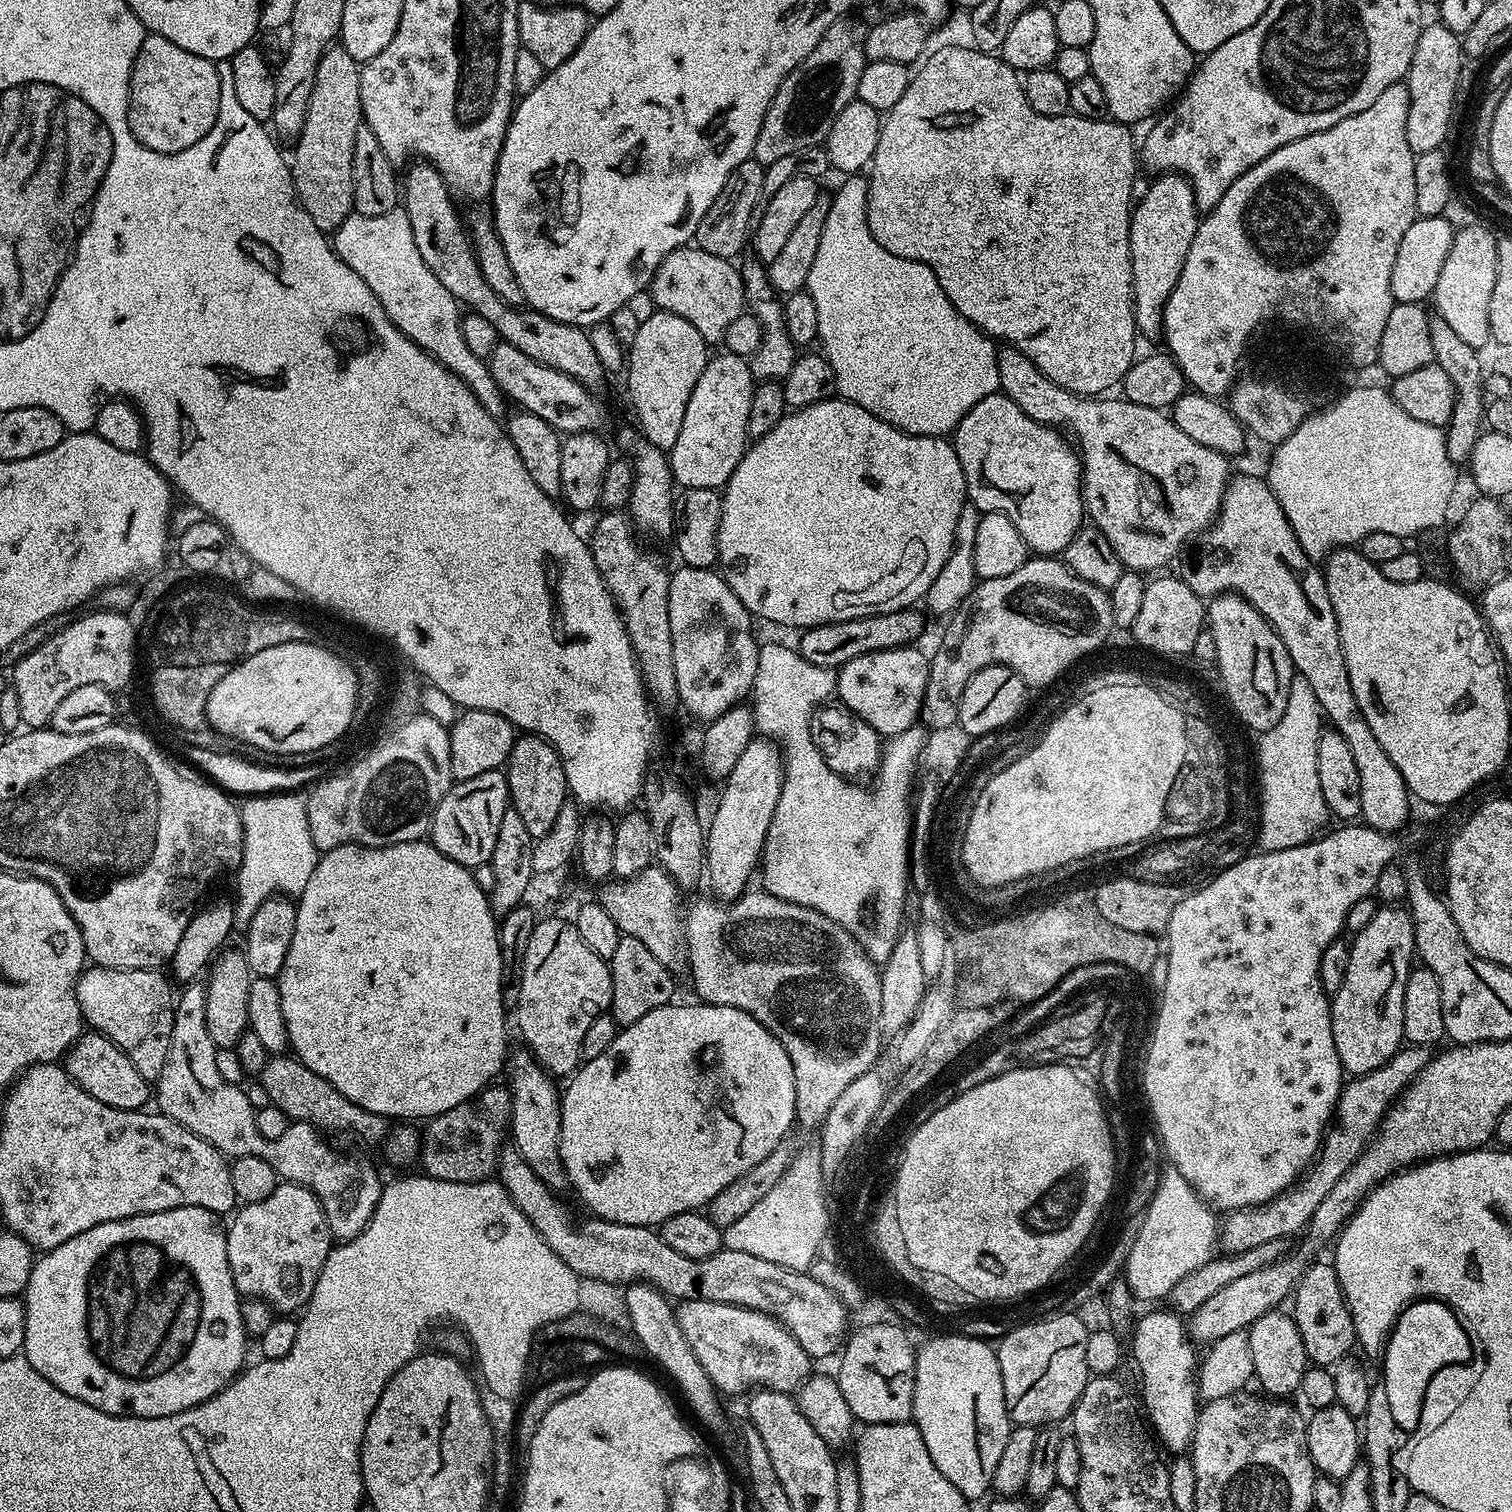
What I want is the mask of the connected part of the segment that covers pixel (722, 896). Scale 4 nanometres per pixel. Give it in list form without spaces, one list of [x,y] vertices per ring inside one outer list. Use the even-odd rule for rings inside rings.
[[[754,738],[746,750],[738,757],[734,770],[722,782],[724,788],[720,792],[720,801],[712,812],[712,825],[706,828],[706,880],[712,883],[712,888],[721,901],[731,902],[737,896],[743,896],[749,887],[748,879],[752,871],[757,871],[764,855],[764,841],[768,838],[770,822],[774,818],[774,810],[778,806],[778,798],[782,794],[784,781],[784,758],[780,755],[780,746],[775,740]]]

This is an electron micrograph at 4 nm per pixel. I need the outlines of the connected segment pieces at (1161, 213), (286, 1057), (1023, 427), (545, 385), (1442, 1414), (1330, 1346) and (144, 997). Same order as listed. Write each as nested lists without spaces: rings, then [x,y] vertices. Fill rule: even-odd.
[[[1160,174],[1155,177],[1156,180],[1144,192],[1144,197],[1135,201],[1132,217],[1130,218],[1130,254],[1132,255],[1132,305],[1134,306],[1134,318],[1136,319],[1136,331],[1141,337],[1161,335],[1164,326],[1164,307],[1182,274],[1182,266],[1186,266],[1186,254],[1190,254],[1190,242],[1194,242],[1196,225],[1198,223],[1198,209],[1196,207],[1196,192],[1192,184],[1188,181],[1187,176],[1179,174]]]
[[[292,1054],[269,1055],[266,1066],[258,1073],[258,1083],[270,1094],[271,1107],[286,1113],[289,1121],[310,1124],[321,1133],[353,1132],[360,1140],[383,1141],[390,1124],[387,1119],[373,1112],[363,1112],[350,1098],[338,1094],[326,1078],[314,1074]]]
[[[997,394],[982,398],[982,402],[978,402],[978,406],[974,406],[964,415],[962,422],[958,425],[954,433],[954,447],[960,459],[964,477],[966,478],[968,500],[979,512],[982,514],[986,512],[1006,514],[1006,518],[1010,518],[1010,522],[1014,522],[1018,534],[1022,534],[1022,538],[1026,542],[1028,549],[1033,553],[1039,554],[1041,557],[1055,557],[1057,554],[1063,553],[1064,548],[1074,538],[1074,534],[1080,531],[1082,525],[1085,523],[1086,513],[1084,511],[1080,453],[1074,447],[1073,441],[1061,429],[1051,427],[1047,424],[1039,424],[1037,420],[1031,420],[1009,396]]]
[[[503,342],[496,343],[494,350],[486,357],[486,363],[494,382],[511,403],[513,400],[523,411],[542,418],[559,434],[601,431],[604,408],[600,405],[599,398],[592,396],[596,394],[570,378],[570,374],[542,366],[542,362],[534,362],[534,358],[530,358],[522,350]]]
[[[1443,1290],[1420,1292],[1420,1296],[1411,1296],[1410,1300],[1417,1306],[1434,1304],[1434,1306],[1440,1306],[1440,1308],[1444,1307],[1444,1310],[1454,1318],[1456,1326],[1460,1328],[1460,1332],[1464,1334],[1466,1344],[1468,1344],[1468,1356],[1466,1356],[1464,1360],[1446,1362],[1446,1364],[1438,1366],[1438,1368],[1430,1374],[1430,1378],[1428,1378],[1428,1382],[1426,1382],[1426,1386],[1424,1386],[1424,1400],[1420,1410],[1418,1426],[1408,1435],[1407,1451],[1413,1452],[1421,1448],[1422,1442],[1424,1442],[1428,1436],[1428,1428],[1439,1428],[1440,1430],[1440,1420],[1448,1420],[1448,1416],[1452,1416],[1452,1408],[1460,1408],[1460,1400],[1472,1400],[1476,1384],[1482,1378],[1480,1377],[1480,1368],[1484,1368],[1486,1364],[1480,1364],[1480,1351],[1482,1349],[1476,1344],[1476,1336],[1472,1336],[1470,1324],[1462,1323],[1460,1308],[1455,1308],[1455,1306],[1452,1305],[1452,1300],[1446,1299],[1446,1294]]]
[[[1313,1262],[1296,1283],[1290,1315],[1296,1320],[1298,1334],[1302,1334],[1302,1346],[1306,1346],[1309,1361],[1316,1366],[1331,1366],[1349,1355],[1358,1341],[1336,1269],[1331,1263],[1320,1263]]]
[[[88,966],[76,980],[76,997],[85,1025],[123,1048],[140,1077],[149,1082],[162,1074],[170,1050],[174,1011],[171,986],[163,971],[151,968],[126,970]]]

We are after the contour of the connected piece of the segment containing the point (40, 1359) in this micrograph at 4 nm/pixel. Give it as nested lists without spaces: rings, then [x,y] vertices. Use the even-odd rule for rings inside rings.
[[[198,1206],[148,1212],[144,1216],[102,1222],[70,1238],[70,1242],[62,1242],[62,1246],[43,1253],[33,1266],[30,1282],[22,1294],[26,1314],[26,1338],[22,1354],[28,1359],[30,1366],[34,1366],[34,1370],[38,1370],[42,1378],[58,1386],[62,1394],[70,1394],[70,1398],[78,1398],[78,1402],[86,1402],[86,1406],[94,1406],[94,1410],[102,1410],[111,1416],[162,1418],[190,1410],[221,1392],[245,1367],[244,1355],[248,1352],[250,1337],[242,1322],[242,1297],[236,1291],[234,1278],[230,1274],[230,1262],[226,1254],[228,1238],[222,1224],[220,1228],[216,1220],[219,1220],[217,1213]]]

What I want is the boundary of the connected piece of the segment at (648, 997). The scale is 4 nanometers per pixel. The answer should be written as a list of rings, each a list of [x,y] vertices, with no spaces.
[[[621,935],[610,961],[612,970],[612,1006],[610,1015],[617,1025],[627,1026],[646,1018],[650,1010],[673,1003],[676,984],[672,981],[672,968],[658,962],[642,942],[633,936]]]

